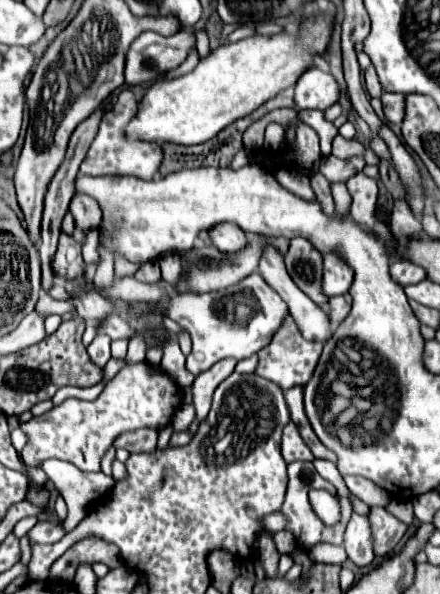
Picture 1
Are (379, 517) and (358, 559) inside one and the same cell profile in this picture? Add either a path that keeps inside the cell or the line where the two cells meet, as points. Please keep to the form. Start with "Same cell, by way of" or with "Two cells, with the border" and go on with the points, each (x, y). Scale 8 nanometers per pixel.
Two cells, with the border (368, 515), (372, 529), (373, 549), (375, 552), (375, 557), (377, 559)

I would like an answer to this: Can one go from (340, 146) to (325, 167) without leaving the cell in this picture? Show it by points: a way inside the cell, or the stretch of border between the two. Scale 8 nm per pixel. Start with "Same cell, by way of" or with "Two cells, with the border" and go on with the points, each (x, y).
Two cells, with the border (331, 155), (335, 156), (336, 158), (344, 160), (347, 160), (348, 158), (364, 157)

